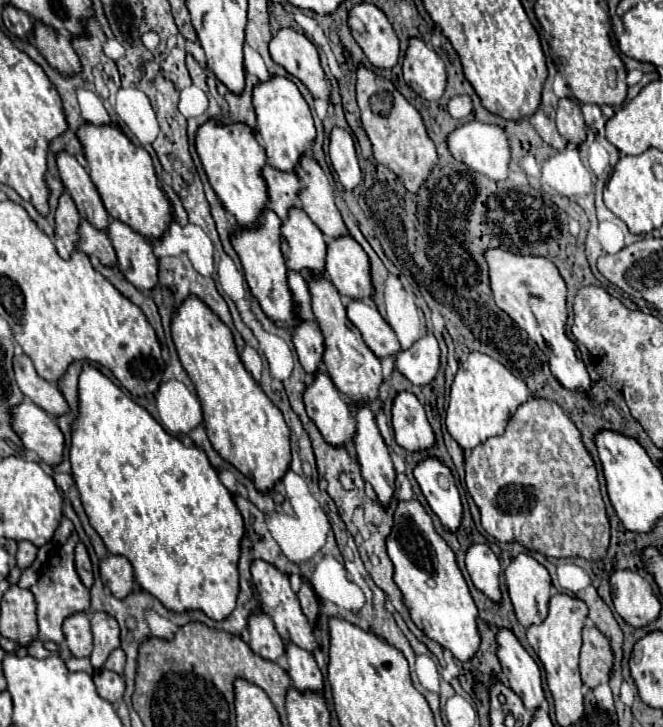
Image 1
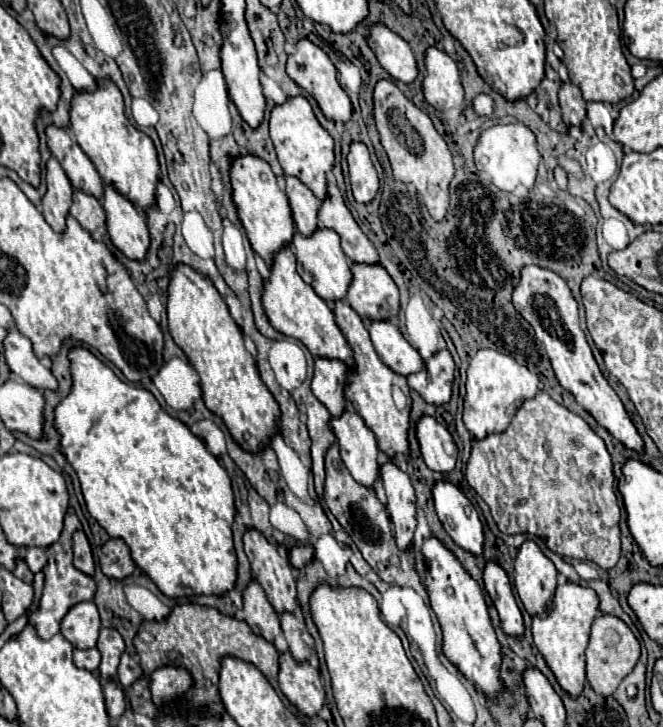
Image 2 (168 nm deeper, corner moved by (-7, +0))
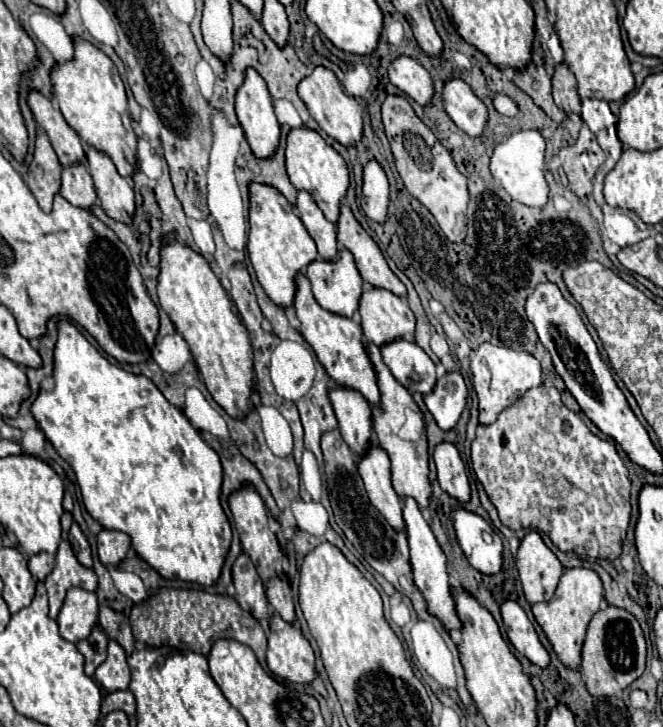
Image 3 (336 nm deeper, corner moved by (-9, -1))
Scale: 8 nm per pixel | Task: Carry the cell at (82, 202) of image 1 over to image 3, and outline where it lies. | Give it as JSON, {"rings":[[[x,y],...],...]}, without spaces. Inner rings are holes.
{"rings":[[[36,89],[28,91],[28,107],[32,109],[38,125],[42,125],[42,129],[48,133],[48,139],[50,139],[60,163],[62,165],[80,163],[84,159],[82,141],[80,141],[78,133],[66,123],[60,109]]]}

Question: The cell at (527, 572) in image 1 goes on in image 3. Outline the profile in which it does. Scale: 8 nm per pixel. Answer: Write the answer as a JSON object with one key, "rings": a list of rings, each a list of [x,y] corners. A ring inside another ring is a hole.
{"rings":[[[530,531],[522,541],[516,555],[516,567],[528,603],[548,601],[556,591],[558,579],[564,573],[558,557],[546,547],[538,531]]]}

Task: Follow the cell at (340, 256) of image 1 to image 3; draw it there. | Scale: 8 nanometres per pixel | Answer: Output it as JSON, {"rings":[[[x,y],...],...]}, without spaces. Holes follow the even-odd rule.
{"rings":[[[372,289],[360,299],[360,317],[362,331],[368,343],[378,347],[392,343],[396,339],[404,339],[410,335],[414,339],[416,317],[408,307],[408,301],[388,293],[386,289]]]}

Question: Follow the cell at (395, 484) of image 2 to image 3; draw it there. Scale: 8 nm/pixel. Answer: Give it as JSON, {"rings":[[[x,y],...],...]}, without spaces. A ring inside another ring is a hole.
{"rings":[[[406,499],[404,501],[404,521],[406,521],[408,543],[410,543],[410,563],[412,563],[414,583],[416,583],[418,591],[424,595],[424,599],[428,603],[428,613],[432,617],[436,617],[448,633],[450,631],[460,631],[462,629],[462,623],[460,623],[458,613],[456,613],[456,603],[454,603],[454,595],[452,595],[450,581],[448,581],[444,551],[438,545],[438,541],[436,541],[430,525],[426,523],[426,519],[424,519],[424,515],[418,509],[418,505],[416,505],[414,499]]]}

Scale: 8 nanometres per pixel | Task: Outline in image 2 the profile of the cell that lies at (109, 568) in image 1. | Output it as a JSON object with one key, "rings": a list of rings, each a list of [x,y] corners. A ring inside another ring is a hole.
{"rings":[[[108,540],[102,546],[100,554],[100,568],[108,578],[114,580],[126,580],[134,572],[134,560],[130,556],[130,548],[126,546],[124,540]]]}

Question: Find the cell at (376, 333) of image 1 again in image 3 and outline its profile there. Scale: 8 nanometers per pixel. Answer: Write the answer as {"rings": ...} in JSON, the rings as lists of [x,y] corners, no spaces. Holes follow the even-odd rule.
{"rings":[[[394,341],[380,347],[386,367],[410,393],[428,395],[436,385],[436,365],[414,341]]]}

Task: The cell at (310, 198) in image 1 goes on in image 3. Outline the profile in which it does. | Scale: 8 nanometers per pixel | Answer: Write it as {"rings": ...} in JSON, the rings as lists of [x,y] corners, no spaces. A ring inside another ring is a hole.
{"rings":[[[346,203],[340,209],[338,243],[354,255],[356,267],[368,285],[392,291],[398,297],[406,297],[404,283],[390,271],[382,251],[378,249],[374,239],[360,227]]]}

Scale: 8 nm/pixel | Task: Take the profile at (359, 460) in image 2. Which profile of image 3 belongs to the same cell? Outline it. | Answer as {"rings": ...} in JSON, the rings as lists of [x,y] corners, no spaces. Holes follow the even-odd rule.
{"rings":[[[372,447],[368,451],[368,457],[358,461],[360,475],[364,479],[368,497],[372,505],[384,515],[384,519],[392,525],[396,531],[406,531],[404,529],[404,519],[402,519],[402,501],[398,499],[392,483],[390,483],[390,459],[384,451],[378,451]]]}

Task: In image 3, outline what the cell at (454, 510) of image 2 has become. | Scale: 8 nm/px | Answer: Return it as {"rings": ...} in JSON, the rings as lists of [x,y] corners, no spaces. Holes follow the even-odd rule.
{"rings":[[[458,507],[452,513],[452,519],[468,563],[484,575],[500,573],[504,553],[500,535],[480,515],[470,513],[464,507]]]}

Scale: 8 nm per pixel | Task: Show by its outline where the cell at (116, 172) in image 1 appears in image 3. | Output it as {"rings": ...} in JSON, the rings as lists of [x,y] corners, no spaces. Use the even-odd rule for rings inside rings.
{"rings":[[[74,39],[74,57],[66,63],[56,63],[50,73],[52,97],[58,103],[68,125],[80,135],[86,145],[108,153],[120,175],[132,175],[136,169],[138,149],[136,133],[130,125],[124,83],[112,59],[90,41]]]}

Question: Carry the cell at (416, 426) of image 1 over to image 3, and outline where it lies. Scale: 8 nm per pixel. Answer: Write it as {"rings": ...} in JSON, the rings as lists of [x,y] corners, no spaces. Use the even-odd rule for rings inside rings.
{"rings":[[[440,443],[434,449],[434,461],[438,469],[440,487],[460,503],[470,501],[470,483],[466,475],[466,467],[460,459],[458,449],[452,443]]]}

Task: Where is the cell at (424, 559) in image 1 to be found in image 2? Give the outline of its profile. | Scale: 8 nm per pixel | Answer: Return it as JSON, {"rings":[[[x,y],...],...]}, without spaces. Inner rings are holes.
{"rings":[[[424,538],[420,546],[420,554],[424,560],[424,588],[430,598],[430,606],[442,628],[442,652],[444,656],[456,664],[456,668],[486,696],[496,696],[502,688],[498,680],[500,668],[500,644],[494,634],[494,626],[488,616],[488,606],[478,582],[464,570],[460,560],[436,538]]]}

